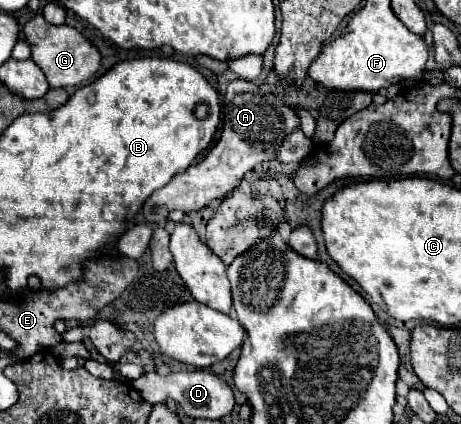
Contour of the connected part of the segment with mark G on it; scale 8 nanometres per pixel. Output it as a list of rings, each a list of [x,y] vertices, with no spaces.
[[[35,16],[31,22],[25,24],[23,28],[25,40],[31,46],[33,52],[33,62],[43,68],[51,88],[65,88],[65,86],[81,86],[89,78],[97,74],[101,68],[101,54],[97,46],[93,46],[81,32],[75,28],[63,24],[63,26],[53,26],[43,20],[43,16]]]

